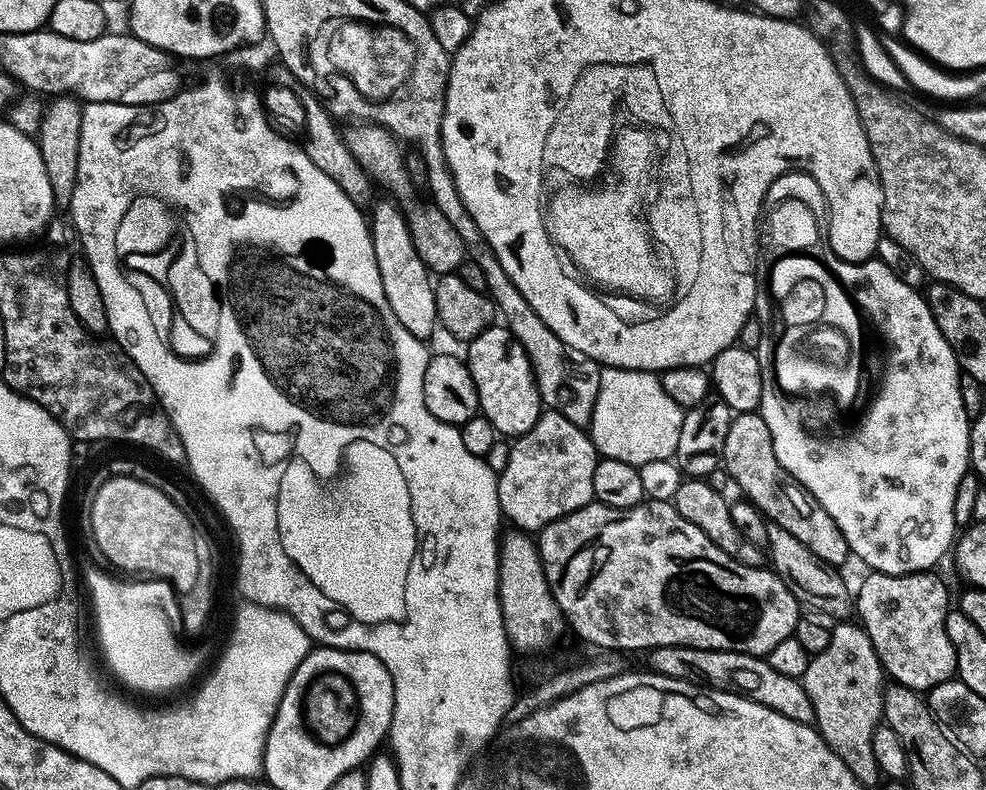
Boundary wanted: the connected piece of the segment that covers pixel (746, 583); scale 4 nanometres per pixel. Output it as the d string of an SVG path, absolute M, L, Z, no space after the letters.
M645 499L643 504L633 508L611 508L599 502L587 504L540 529L538 547L546 582L554 594L554 602L558 602L562 610L567 627L571 631L573 628L586 643L593 644L592 648L596 650L615 649L617 652L633 654L632 652L640 652L643 648L651 650L674 646L702 650L730 650L738 654L767 657L768 652L774 650L774 646L778 646L778 642L786 642L786 638L794 635L796 623L802 618L800 601L794 598L794 594L771 567L755 568L730 558L730 554L718 550L718 546L714 546L714 542L710 542L710 538L706 538L706 534L702 534L702 530L698 530L694 522L686 522L686 518L682 518L682 514L678 514L676 507L669 501Z

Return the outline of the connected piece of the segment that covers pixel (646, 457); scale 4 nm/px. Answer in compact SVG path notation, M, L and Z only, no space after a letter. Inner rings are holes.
M601 367L600 385L598 386L598 402L594 402L594 414L590 425L590 435L592 437L592 445L595 446L597 453L603 459L617 460L618 462L626 462L627 464L641 465L646 462L657 461L658 459L672 460L676 456L678 450L679 434L682 431L683 418L685 409L678 406L678 402L674 402L674 398L670 398L670 394L666 394L666 390L662 390L662 382L659 375L655 372L643 372L642 370L630 370L629 368L606 368Z

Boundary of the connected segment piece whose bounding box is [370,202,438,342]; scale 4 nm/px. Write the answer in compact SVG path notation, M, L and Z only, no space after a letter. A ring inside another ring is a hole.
M377 203L370 212L372 245L378 270L382 274L382 290L386 290L386 302L390 302L394 318L398 318L398 322L402 322L402 326L406 326L414 338L428 342L438 332L434 280L422 258L418 258L418 250L414 250L404 213L395 203L387 203Z

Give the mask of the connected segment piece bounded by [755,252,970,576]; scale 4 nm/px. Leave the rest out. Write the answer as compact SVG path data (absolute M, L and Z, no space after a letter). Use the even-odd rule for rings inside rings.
M832 252L828 255L828 264L832 264L832 268L836 270L836 272L840 272L848 282L850 282L850 306L852 306L852 312L854 312L854 318L856 318L856 324L858 324L858 346L860 348L866 348L866 368L860 368L858 370L858 378L856 378L856 386L854 386L854 398L858 394L858 390L862 390L862 388L866 388L864 390L864 406L854 406L853 401L851 399L839 400L838 399L838 390L837 388L823 388L820 392L822 394L822 414L818 414L812 422L810 422L810 434L812 434L812 438L808 438L806 434L804 434L804 428L802 428L802 416L800 416L800 412L798 412L798 408L796 408L796 400L794 400L794 392L792 392L792 386L794 386L794 382L790 384L790 380L772 380L772 376L784 376L784 372L788 374L788 376L792 376L792 380L794 380L794 376L796 376L796 364L794 364L794 360L796 360L796 346L794 344L784 344L782 342L782 346L780 348L780 354L776 356L774 352L774 348L778 346L778 336L777 333L772 330L766 330L762 334L762 342L758 347L756 347L756 357L758 358L758 366L762 366L762 402L760 403L760 407L758 409L759 414L762 419L766 422L766 427L770 430L770 438L774 438L774 454L778 454L778 462L782 462L782 466L785 470L792 475L792 477L802 485L802 487L808 492L808 495L812 497L813 500L816 500L821 506L822 510L826 510L826 514L830 514L830 518L834 518L834 522L838 522L838 530L842 530L842 538L846 538L846 542L848 543L849 553L853 557L856 556L861 560L862 563L865 564L865 569L871 570L873 572L881 572L882 574L886 574L887 576L901 576L902 574L910 574L911 572L926 572L932 569L935 569L937 566L936 563L939 562L940 559L943 558L944 555L949 555L950 549L953 547L954 541L958 536L958 525L956 519L954 518L954 494L958 494L958 482L962 482L962 478L966 475L969 475L970 472L970 453L968 451L968 447L970 446L970 418L966 414L966 406L962 406L962 390L960 389L960 378L961 378L961 370L958 366L958 362L954 358L954 350L950 350L950 342L946 342L946 338L942 338L942 330L938 330L938 322L934 322L934 314L930 314L930 306L928 305L927 299L917 289L911 288L910 286L906 286L906 282L902 282L902 278L894 268L890 266L886 266L879 260L879 258L873 258L870 260L863 260L861 264L852 264L848 260L842 260L839 256L836 255L835 252ZM877 360L881 360L884 363L884 369L880 372L880 381L876 384L876 372L878 368ZM841 408L844 412L852 412L854 408L855 414L850 417L849 420L844 420L841 424L832 425L832 419L836 416L836 411Z

